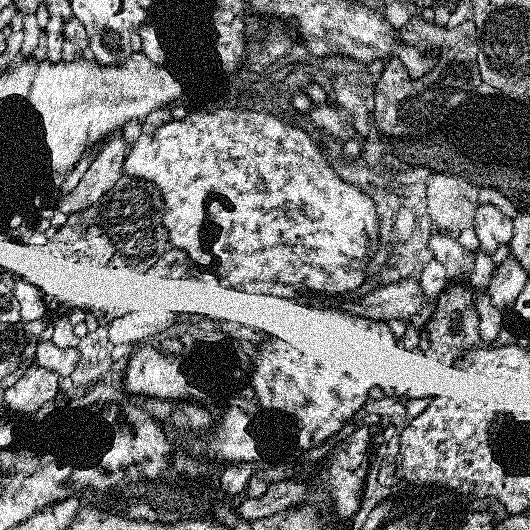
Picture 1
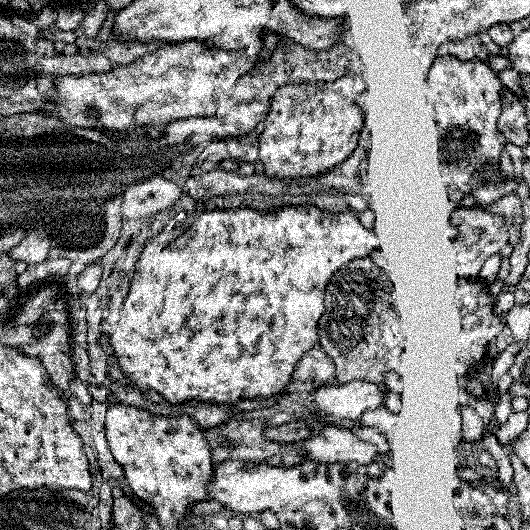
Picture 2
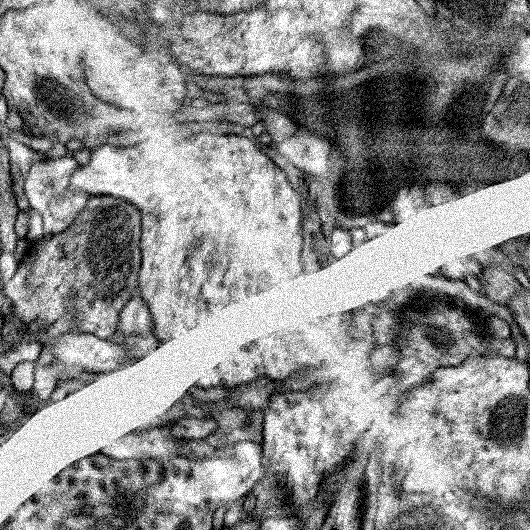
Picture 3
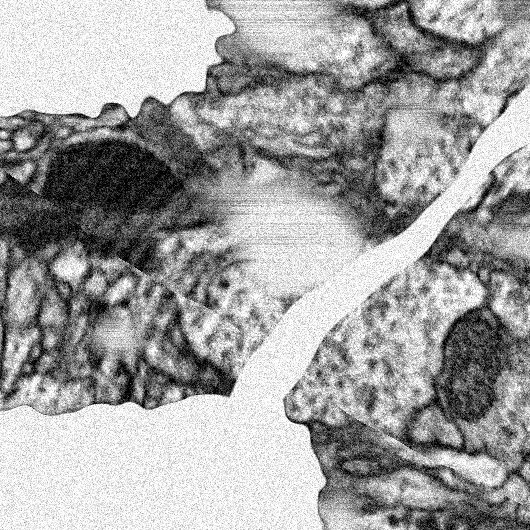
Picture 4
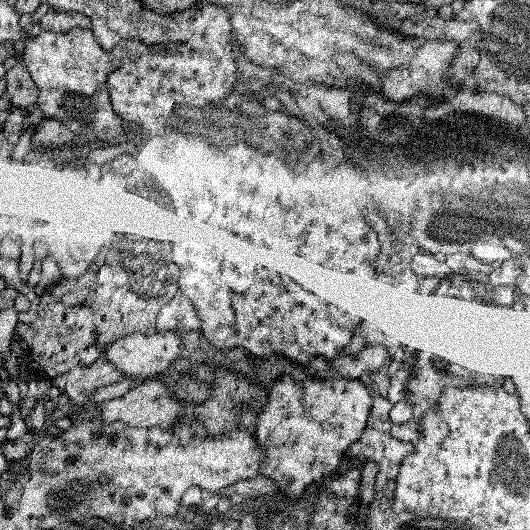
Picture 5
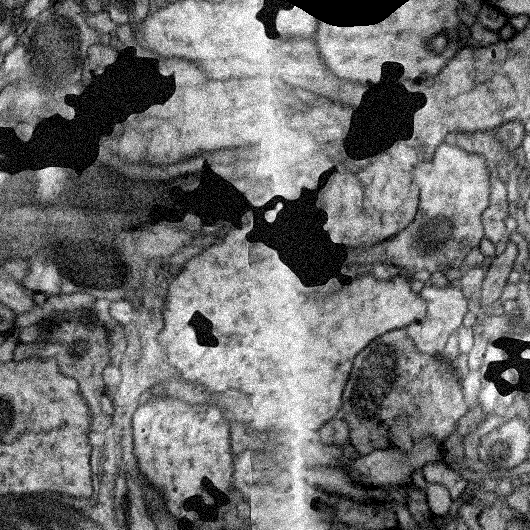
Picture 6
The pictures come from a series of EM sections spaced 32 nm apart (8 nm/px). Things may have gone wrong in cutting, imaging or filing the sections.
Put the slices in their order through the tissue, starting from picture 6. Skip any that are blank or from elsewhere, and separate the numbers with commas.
6, 3, 2, 5, 4, 1

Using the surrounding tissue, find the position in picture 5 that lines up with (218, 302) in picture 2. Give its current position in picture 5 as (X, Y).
(275, 242)

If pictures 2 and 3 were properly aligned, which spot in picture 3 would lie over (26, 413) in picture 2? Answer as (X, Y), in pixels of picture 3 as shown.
(454, 415)

